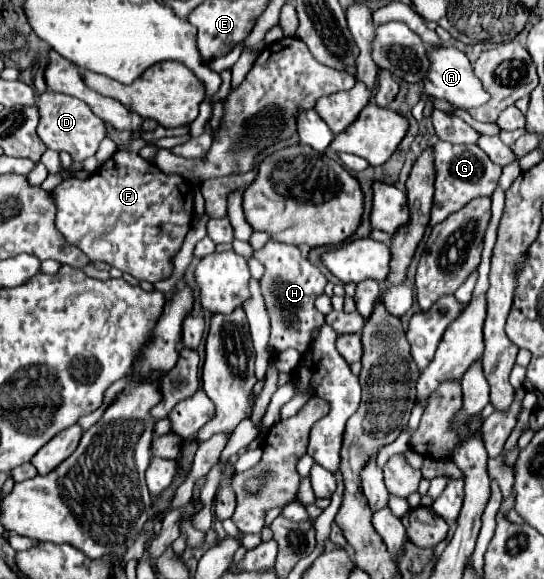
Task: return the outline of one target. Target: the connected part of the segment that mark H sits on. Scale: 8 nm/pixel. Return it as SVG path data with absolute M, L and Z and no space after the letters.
M269 240L253 256L265 266L259 286L267 314L271 318L271 336L267 344L271 356L277 356L287 348L305 352L311 344L311 332L325 324L325 316L315 308L315 298L323 294L327 278L307 258L301 256L297 246L279 244L277 240Z

